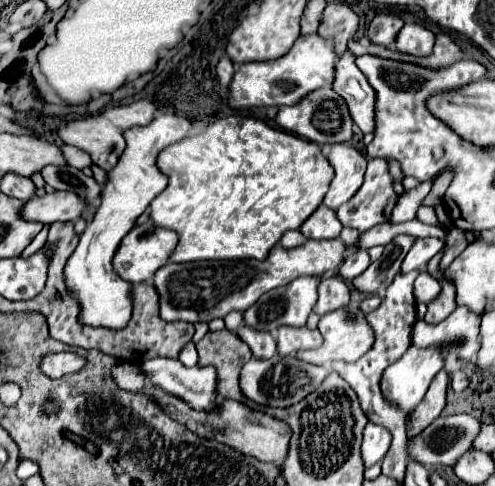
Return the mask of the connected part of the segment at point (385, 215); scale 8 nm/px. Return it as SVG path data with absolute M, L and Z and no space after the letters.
M372 158L368 162L362 188L336 212L344 226L364 232L374 224L390 220L390 212L396 202L398 194L392 190L388 162L384 158Z

